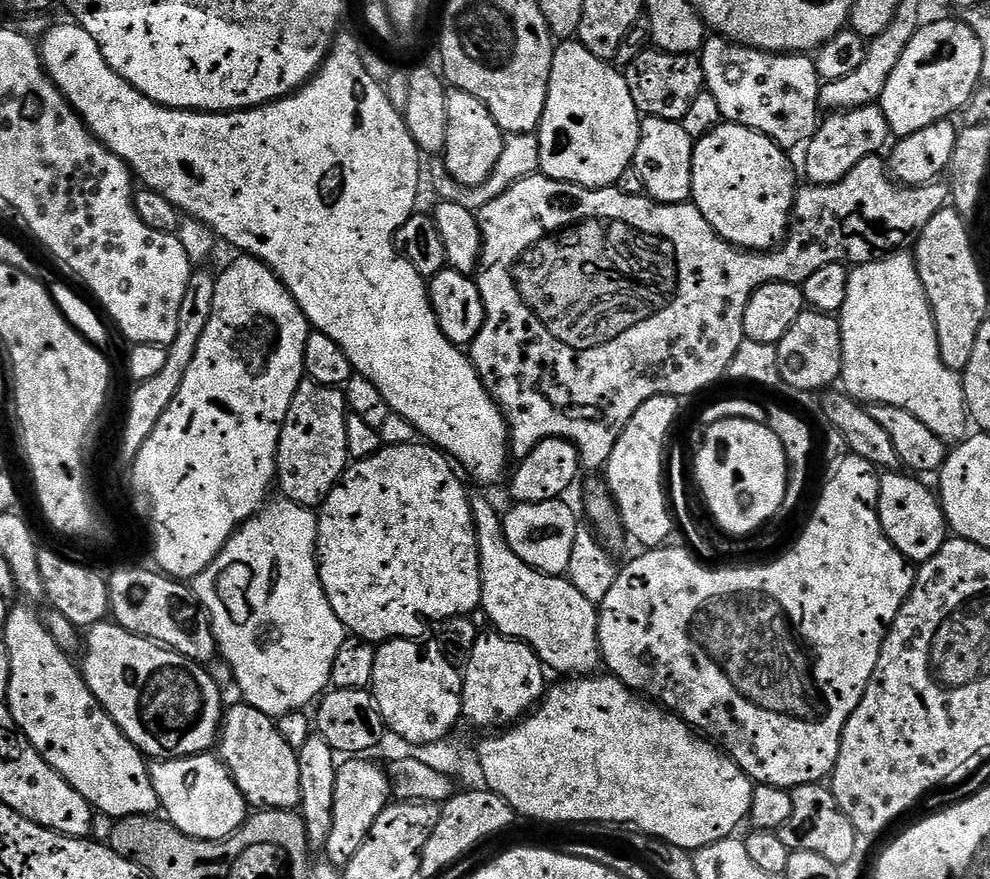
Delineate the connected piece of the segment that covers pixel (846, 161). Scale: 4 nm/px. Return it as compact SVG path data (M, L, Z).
M867 104L849 112L833 112L825 115L815 134L803 149L804 172L808 175L807 183L833 184L846 178L846 174L850 174L850 170L854 170L854 166L862 162L862 158L877 155L881 151L880 147L884 143L887 145L889 140L888 123L876 104Z

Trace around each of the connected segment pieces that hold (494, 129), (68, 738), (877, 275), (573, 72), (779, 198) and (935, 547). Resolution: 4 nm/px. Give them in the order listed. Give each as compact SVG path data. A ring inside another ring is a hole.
M452 88L449 91L446 118L446 146L442 153L442 165L445 170L454 182L464 188L473 188L486 182L486 178L494 174L498 158L502 158L506 133L500 129L498 122L494 122L490 110L486 110L486 106L482 106L482 102L474 98L474 94L466 94L466 90Z
M9 622L2 629L2 639L6 642L6 650L10 654L10 690L8 691L8 699L6 701L10 714L14 718L14 722L24 732L24 737L34 746L34 750L38 750L38 754L50 765L55 772L62 774L62 778L66 778L66 782L70 782L70 786L74 786L74 790L78 790L78 794L82 794L82 798L86 798L86 802L92 805L96 812L105 812L107 816L119 818L122 816L150 816L160 808L160 799L152 785L152 779L148 773L149 761L142 755L140 749L135 748L127 738L122 734L122 730L108 716L108 711L99 704L94 698L94 694L88 689L88 683L85 682L81 669L71 664L69 653L58 650L58 642L54 642L54 638L50 638L50 634L46 630L46 626L42 622L36 624L16 624Z
M901 250L868 264L855 265L848 273L848 285L838 319L842 338L840 374L842 388L847 395L868 406L889 404L910 410L922 426L930 426L930 430L945 442L959 442L969 435L970 417L964 401L964 382L961 373L950 370L942 362L936 319L932 316L928 295L916 273L916 261L911 251Z
M579 39L557 43L555 50L548 97L538 129L540 172L552 180L581 184L584 188L607 188L615 185L622 170L633 167L640 141L642 117L634 106L634 98L630 98L630 86L624 81L623 71L617 70L607 60L594 58L594 54L590 54L590 50L586 50L586 46L582 46Z
M721 122L710 134L695 141L692 150L691 203L710 222L712 229L741 250L767 252L788 235L788 221L792 219L792 203L796 200L796 172L788 161L789 153L775 144L766 134L750 130L741 124Z
M888 470L880 476L880 497L878 514L886 538L913 565L925 564L938 550L942 550L944 541L949 539L950 529L935 491L923 484L923 479L900 470Z

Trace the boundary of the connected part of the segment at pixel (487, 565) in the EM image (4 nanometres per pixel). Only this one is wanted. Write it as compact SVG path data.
M473 491L469 495L470 510L476 527L476 541L478 542L478 554L480 555L480 581L482 582L482 594L480 603L482 612L488 615L488 620L493 629L502 636L511 636L514 640L520 640L528 644L536 651L545 669L556 672L564 672L565 677L579 678L592 673L601 667L600 639L598 638L598 618L600 613L597 605L585 598L575 586L564 576L548 576L545 572L539 572L537 568L531 568L514 550L510 550L510 542L506 542L504 533L504 521L501 513L496 513L496 508L480 492Z

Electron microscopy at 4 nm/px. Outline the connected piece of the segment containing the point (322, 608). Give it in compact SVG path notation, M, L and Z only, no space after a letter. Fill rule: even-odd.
M275 500L236 529L218 558L191 581L190 587L208 611L219 655L236 675L244 703L262 710L262 714L279 718L288 712L307 709L308 703L311 705L323 697L332 684L331 668L346 629L338 614L334 614L334 606L330 606L320 581L320 562L316 558L317 513L293 500Z

